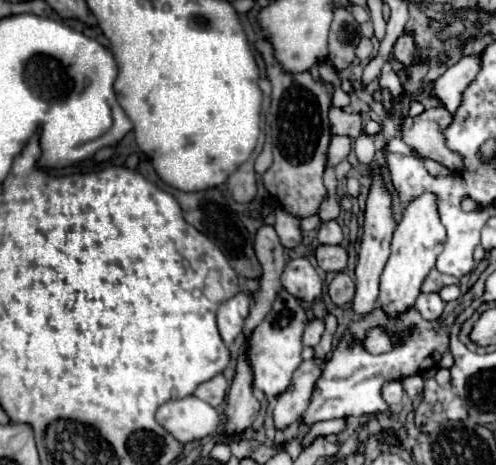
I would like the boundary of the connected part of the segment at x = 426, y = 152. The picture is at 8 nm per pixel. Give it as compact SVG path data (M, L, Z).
M437 106L431 114L419 114L419 116L405 116L401 118L401 140L411 146L419 156L431 158L447 168L461 168L461 158L453 152L449 152L443 144L441 128L445 128L451 122L449 112L443 106Z

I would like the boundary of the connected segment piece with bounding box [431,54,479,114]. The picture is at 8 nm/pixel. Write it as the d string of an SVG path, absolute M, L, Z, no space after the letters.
M473 54L461 58L431 84L431 96L443 102L443 106L453 114L461 102L463 88L475 78L477 72L479 72L479 56Z

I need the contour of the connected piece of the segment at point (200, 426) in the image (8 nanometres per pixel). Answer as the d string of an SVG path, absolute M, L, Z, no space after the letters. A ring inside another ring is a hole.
M195 396L165 402L155 418L181 444L213 434L221 422L217 410Z

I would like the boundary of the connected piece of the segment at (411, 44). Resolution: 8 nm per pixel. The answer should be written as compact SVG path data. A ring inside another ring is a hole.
M403 32L401 34L401 38L397 38L397 42L395 42L395 46L393 46L393 58L395 60L399 60L401 64L405 64L405 66L411 66L413 64L413 60L415 60L415 56L417 56L417 46L415 46L415 38L411 36L411 34L407 34L407 32Z

